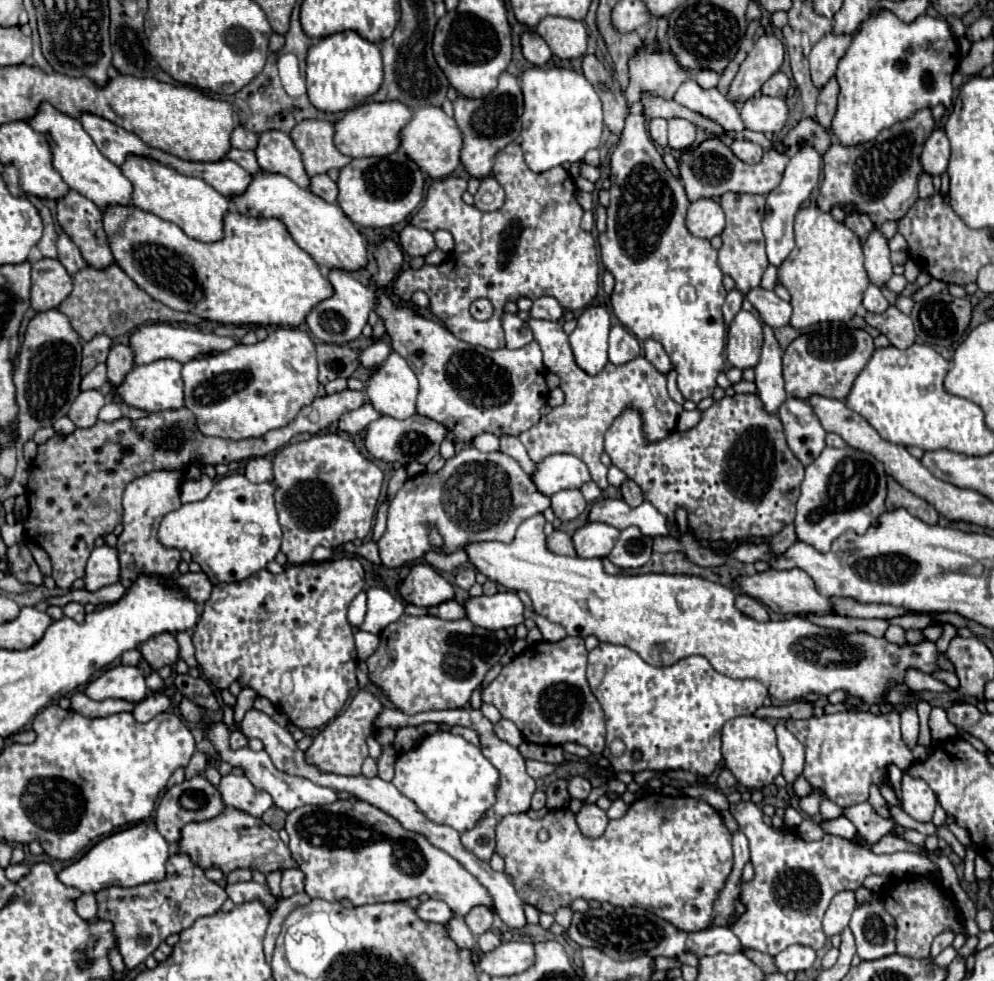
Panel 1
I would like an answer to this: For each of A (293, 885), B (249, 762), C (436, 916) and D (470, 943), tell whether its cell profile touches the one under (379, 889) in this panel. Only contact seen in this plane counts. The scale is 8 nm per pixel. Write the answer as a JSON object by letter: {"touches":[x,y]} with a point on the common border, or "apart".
{"A":{"touches":[304,878]},"B":{"touches":[312,804]},"C":{"touches":[441,901]},"D":{"touches":[459,914]}}

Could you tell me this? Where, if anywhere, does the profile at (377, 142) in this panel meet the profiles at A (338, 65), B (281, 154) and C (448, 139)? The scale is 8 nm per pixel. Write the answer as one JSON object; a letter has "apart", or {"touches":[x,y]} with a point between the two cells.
{"A":{"touches":[357,106]},"B":"apart","C":{"touches":[403,127]}}

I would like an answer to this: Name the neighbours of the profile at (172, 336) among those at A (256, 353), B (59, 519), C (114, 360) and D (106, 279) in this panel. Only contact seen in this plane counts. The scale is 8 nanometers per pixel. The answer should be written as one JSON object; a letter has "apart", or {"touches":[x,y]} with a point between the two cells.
{"A":{"touches":[224,351]},"B":"apart","C":{"touches":[132,352]},"D":{"touches":[161,322]}}

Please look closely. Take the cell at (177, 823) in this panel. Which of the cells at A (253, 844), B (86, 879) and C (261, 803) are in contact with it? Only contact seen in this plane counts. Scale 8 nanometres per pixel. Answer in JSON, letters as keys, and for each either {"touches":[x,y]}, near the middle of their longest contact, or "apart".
{"A":{"touches":[197,821]},"B":{"touches":[161,835]},"C":{"touches":[221,797]}}

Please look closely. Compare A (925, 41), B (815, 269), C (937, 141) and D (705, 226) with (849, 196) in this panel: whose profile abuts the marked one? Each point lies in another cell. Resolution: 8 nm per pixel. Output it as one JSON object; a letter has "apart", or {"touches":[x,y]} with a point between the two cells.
{"A":{"touches":[881,130]},"B":{"touches":[821,209]},"C":{"touches":[923,143]},"D":"apart"}

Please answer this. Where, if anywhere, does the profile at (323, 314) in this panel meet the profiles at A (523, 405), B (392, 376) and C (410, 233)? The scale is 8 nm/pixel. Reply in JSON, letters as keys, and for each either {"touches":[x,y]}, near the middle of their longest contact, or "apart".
{"A":{"touches":[375,295]},"B":"apart","C":"apart"}

